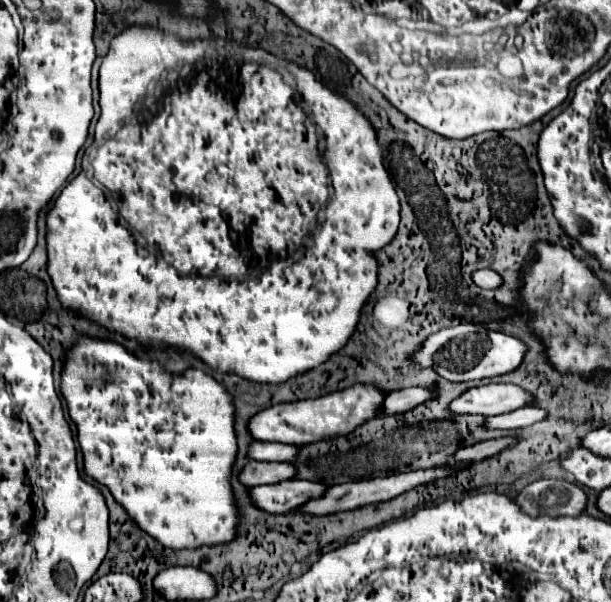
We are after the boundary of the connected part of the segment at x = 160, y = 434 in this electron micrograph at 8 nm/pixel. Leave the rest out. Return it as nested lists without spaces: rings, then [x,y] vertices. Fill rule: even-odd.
[[[79,338],[79,342],[73,346],[71,352],[67,352],[65,368],[61,374],[61,392],[69,404],[69,414],[73,422],[77,424],[77,440],[83,450],[83,462],[85,462],[85,472],[93,478],[105,484],[115,500],[129,512],[129,516],[137,522],[141,530],[145,530],[149,536],[157,538],[163,546],[171,550],[181,550],[181,548],[199,548],[199,546],[213,546],[213,544],[225,544],[235,538],[235,526],[237,526],[237,508],[233,502],[233,490],[229,484],[231,476],[231,466],[237,456],[237,438],[234,424],[233,404],[229,392],[217,384],[211,376],[207,376],[203,370],[191,368],[181,376],[167,374],[157,362],[149,360],[139,360],[133,354],[129,354],[121,344],[111,342],[111,340],[97,340],[97,338]]]

